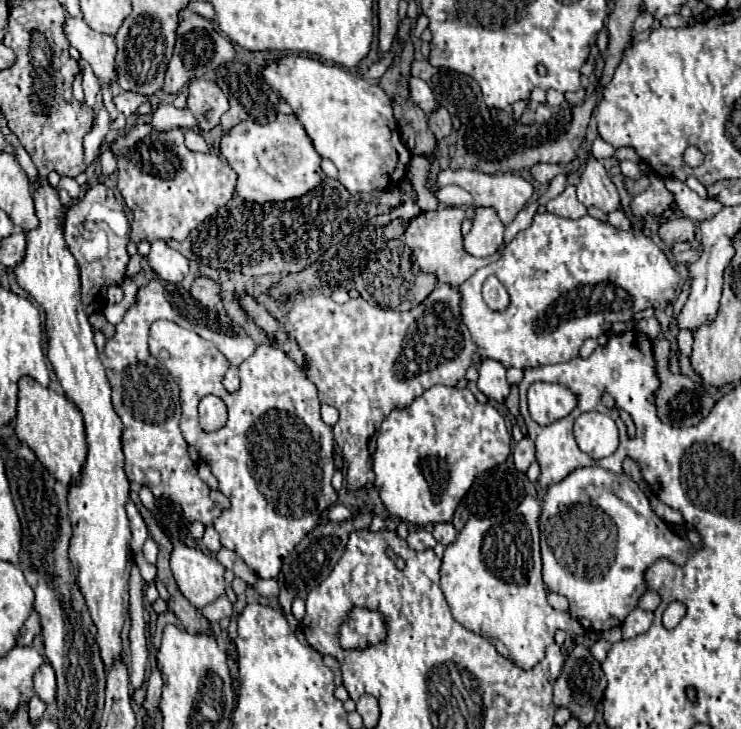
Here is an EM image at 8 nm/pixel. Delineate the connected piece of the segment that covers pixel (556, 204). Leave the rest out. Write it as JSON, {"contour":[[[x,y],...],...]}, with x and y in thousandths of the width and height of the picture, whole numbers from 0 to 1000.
{"contour":[[[767,252],[764,261],[753,272],[742,274],[737,280],[737,285],[740,285],[742,294],[761,296],[761,299],[783,299],[783,296],[791,294],[791,283],[785,277],[780,277],[777,258],[772,252]]]}

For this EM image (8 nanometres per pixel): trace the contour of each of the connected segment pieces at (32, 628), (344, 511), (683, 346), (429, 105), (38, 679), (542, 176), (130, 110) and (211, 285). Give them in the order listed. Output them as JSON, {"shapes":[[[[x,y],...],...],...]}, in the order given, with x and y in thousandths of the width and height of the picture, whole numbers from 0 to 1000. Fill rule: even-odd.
{"shapes":[[[[43,840],[38,845],[38,850],[32,853],[32,859],[27,861],[27,872],[24,872],[24,881],[22,886],[43,886],[43,875],[54,867],[54,848],[49,840]]],[[[451,691],[449,694],[447,694],[445,700],[443,700],[440,708],[443,708],[443,713],[464,716],[464,713],[475,711],[475,705],[478,705],[478,702],[475,702],[475,698],[459,691]]],[[[918,450],[918,458],[915,458],[915,477],[918,477],[918,483],[926,486],[926,488],[934,486],[934,455],[931,455],[931,453]]],[[[556,107],[553,110],[553,132],[556,132],[556,137],[572,154],[583,154],[588,148],[588,140],[586,140],[586,132],[583,132],[580,118],[572,110],[567,110],[567,107]]],[[[59,908],[46,925],[46,947],[54,955],[54,960],[59,960],[62,966],[76,960],[76,927],[65,908]]],[[[723,225],[715,230],[715,239],[723,250],[729,252],[740,252],[748,247],[748,241],[753,241],[758,236],[756,225]]],[[[159,126],[159,129],[154,129],[154,134],[151,134],[157,151],[165,154],[167,159],[181,156],[181,151],[184,151],[192,140],[197,140],[197,137],[200,137],[200,134],[194,134],[192,129],[178,129],[178,126]]],[[[265,379],[256,403],[262,412],[267,412],[278,422],[294,422],[300,414],[297,390],[281,379]]]]}

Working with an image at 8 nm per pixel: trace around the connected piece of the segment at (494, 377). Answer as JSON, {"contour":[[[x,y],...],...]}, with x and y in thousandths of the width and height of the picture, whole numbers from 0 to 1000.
{"contour":[[[653,491],[645,502],[645,532],[661,543],[669,551],[680,551],[688,535],[688,527],[683,521],[683,505],[661,491]]]}

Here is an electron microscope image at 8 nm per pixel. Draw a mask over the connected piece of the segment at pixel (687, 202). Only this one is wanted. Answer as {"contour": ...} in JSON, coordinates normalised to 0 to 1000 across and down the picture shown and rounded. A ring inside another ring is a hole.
{"contour":[[[899,244],[896,255],[901,258],[901,263],[907,263],[912,269],[912,280],[918,285],[918,291],[939,305],[950,305],[955,299],[961,299],[961,294],[966,294],[969,288],[977,285],[974,277],[958,272],[950,274],[945,272],[937,261],[931,261],[923,250],[918,250],[915,244]]]}

